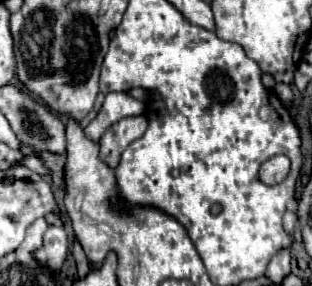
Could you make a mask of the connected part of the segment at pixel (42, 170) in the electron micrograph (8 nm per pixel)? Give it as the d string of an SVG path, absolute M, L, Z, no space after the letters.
M36 156L24 158L20 164L26 164L32 172L36 172L36 174L40 174L40 176L50 176L50 174L52 174L52 170L48 170L48 166L44 166L44 162L42 162L40 158L36 158Z

